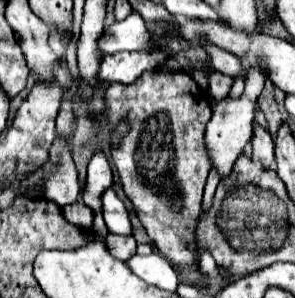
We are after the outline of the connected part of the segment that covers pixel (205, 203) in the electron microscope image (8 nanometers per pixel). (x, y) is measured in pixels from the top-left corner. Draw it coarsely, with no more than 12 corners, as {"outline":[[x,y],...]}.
{"outline":[[210,170],[202,201],[203,213],[209,213],[220,181],[217,171]]}

